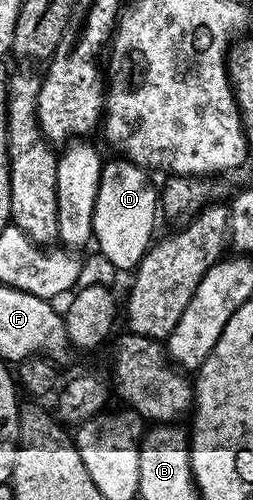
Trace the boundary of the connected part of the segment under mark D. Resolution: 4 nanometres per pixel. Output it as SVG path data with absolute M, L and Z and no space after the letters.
M123 157L115 158L101 166L92 221L93 240L110 264L131 272L153 242L156 211L158 215L158 191L150 183L149 174L143 168Z

